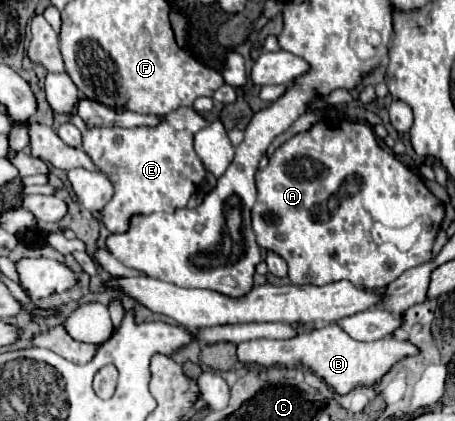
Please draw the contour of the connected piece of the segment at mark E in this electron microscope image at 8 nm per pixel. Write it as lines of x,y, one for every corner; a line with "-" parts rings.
176,108
176,116
164,118
156,126
138,126
138,128
92,128
82,134
82,148
92,158
92,162
100,168
102,174
112,182
114,196
102,208
102,224
110,232
124,232
124,224
132,214
152,214
152,212
174,212
176,208
184,208
188,198
196,192
200,182
206,176
206,170
194,152
192,140
194,134
206,128
208,122
194,108

